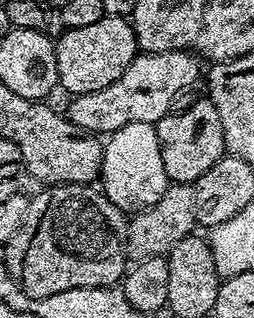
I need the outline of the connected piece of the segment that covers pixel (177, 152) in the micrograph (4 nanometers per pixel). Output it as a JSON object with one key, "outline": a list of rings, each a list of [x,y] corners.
{"outline":[[[210,100],[196,101],[186,106],[181,113],[170,112],[155,126],[158,147],[162,147],[162,167],[166,167],[169,182],[177,185],[194,183],[206,175],[206,171],[210,171],[220,157],[225,156],[222,119],[218,116],[218,107],[214,107]]]}

